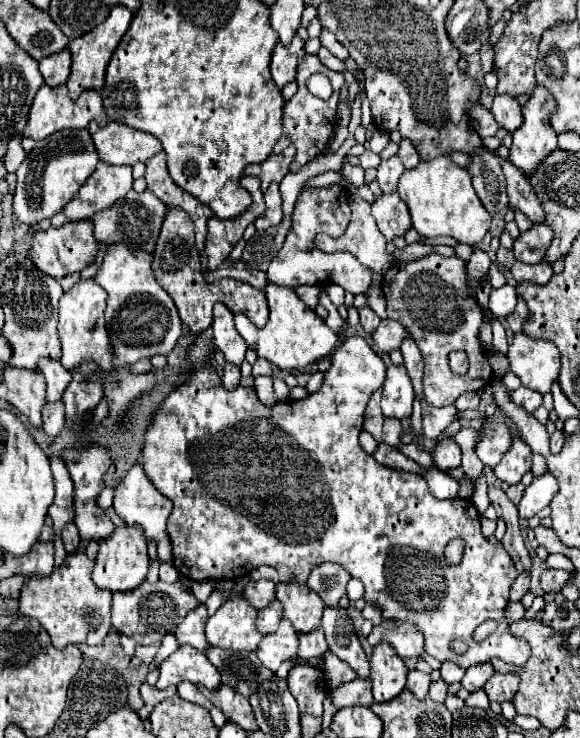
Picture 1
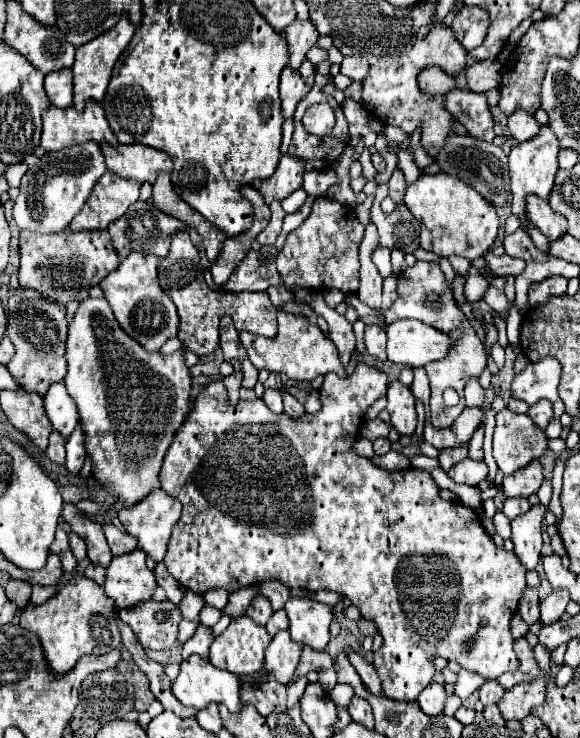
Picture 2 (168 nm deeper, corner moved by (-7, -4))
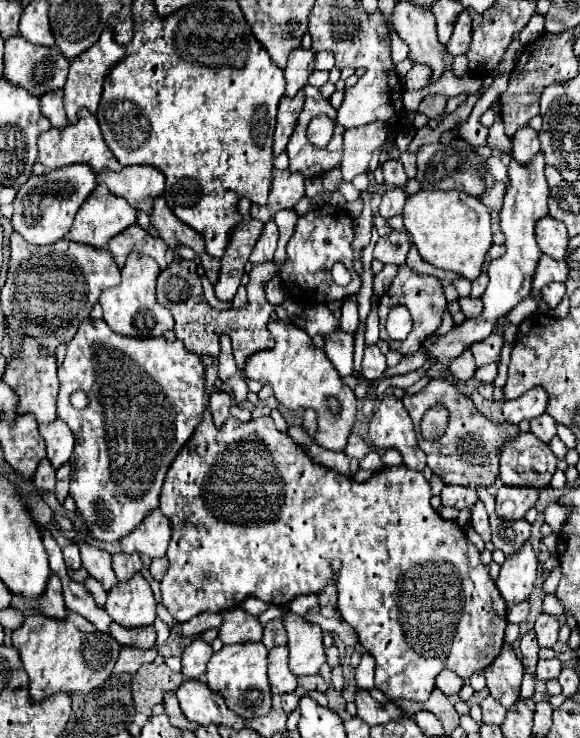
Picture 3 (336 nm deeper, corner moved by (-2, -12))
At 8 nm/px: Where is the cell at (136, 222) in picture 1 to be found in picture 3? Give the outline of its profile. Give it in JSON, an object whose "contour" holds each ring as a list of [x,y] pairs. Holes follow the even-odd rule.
{"contour":[[[138,224],[126,228],[126,232],[120,232],[118,236],[114,236],[114,240],[110,240],[108,244],[108,252],[112,254],[112,258],[116,260],[118,266],[124,266],[126,256],[130,252],[140,252],[146,256],[152,256],[160,268],[166,268],[166,254],[168,254],[168,246],[164,244],[162,238],[154,238],[150,232],[142,230]]]}

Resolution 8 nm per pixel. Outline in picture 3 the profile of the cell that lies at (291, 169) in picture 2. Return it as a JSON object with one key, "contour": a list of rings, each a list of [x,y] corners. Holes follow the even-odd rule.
{"contour":[[[274,168],[274,182],[268,196],[268,204],[266,206],[254,204],[250,216],[254,220],[268,222],[274,218],[276,210],[292,210],[302,196],[304,196],[304,176],[292,174],[290,170]]]}

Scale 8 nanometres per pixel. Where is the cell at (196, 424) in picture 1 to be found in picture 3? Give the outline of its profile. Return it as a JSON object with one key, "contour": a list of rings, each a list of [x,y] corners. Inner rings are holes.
{"contour":[[[206,410],[202,424],[194,430],[190,444],[186,444],[186,448],[182,448],[182,452],[178,454],[178,460],[174,460],[174,464],[170,466],[170,472],[166,474],[166,484],[162,486],[160,510],[172,524],[172,540],[170,540],[170,546],[166,552],[166,556],[170,560],[170,568],[164,574],[164,580],[160,582],[160,590],[162,590],[162,598],[164,598],[162,604],[180,622],[188,622],[192,616],[198,616],[202,612],[224,612],[230,608],[238,608],[246,596],[260,598],[274,606],[286,606],[296,596],[318,594],[326,586],[326,580],[330,580],[330,576],[332,576],[332,568],[330,568],[332,560],[340,558],[342,568],[336,578],[336,586],[338,586],[336,610],[340,612],[342,620],[354,628],[360,644],[376,660],[376,688],[380,692],[384,692],[384,696],[388,700],[406,698],[406,700],[426,702],[436,686],[434,684],[436,676],[444,668],[454,670],[460,678],[466,680],[472,676],[472,672],[486,670],[488,664],[494,662],[494,658],[498,656],[502,642],[504,642],[504,626],[506,626],[506,614],[508,614],[506,604],[488,574],[488,566],[484,566],[480,562],[480,552],[466,540],[464,530],[458,528],[456,522],[448,522],[448,520],[440,518],[440,514],[430,506],[430,498],[432,498],[430,484],[426,482],[422,472],[414,472],[406,466],[390,466],[376,472],[368,482],[358,484],[348,476],[336,474],[332,470],[326,470],[326,468],[314,464],[308,458],[308,454],[302,452],[302,448],[296,446],[288,434],[276,430],[270,416],[262,416],[262,418],[256,418],[250,422],[240,422],[230,416],[226,420],[226,424],[218,430],[212,422],[210,412]]]}

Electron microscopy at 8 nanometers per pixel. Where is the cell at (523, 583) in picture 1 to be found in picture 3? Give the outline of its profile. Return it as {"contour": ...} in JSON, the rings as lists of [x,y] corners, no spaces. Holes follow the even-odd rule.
{"contour":[[[530,630],[526,636],[522,636],[520,640],[520,652],[522,652],[522,664],[524,664],[524,672],[526,674],[534,674],[536,672],[536,664],[538,664],[538,642],[534,636],[534,630]]]}

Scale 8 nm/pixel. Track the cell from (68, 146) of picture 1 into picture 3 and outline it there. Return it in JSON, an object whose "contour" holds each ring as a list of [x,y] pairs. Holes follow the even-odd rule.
{"contour":[[[72,164],[70,168],[62,168],[58,172],[46,172],[42,176],[30,176],[26,184],[16,194],[14,200],[14,230],[28,244],[54,244],[64,238],[72,226],[72,220],[82,206],[82,202],[90,196],[96,186],[96,176],[84,164]]]}

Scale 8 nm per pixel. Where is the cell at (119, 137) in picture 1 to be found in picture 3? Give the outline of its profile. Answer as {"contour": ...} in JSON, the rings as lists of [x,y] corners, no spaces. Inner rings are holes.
{"contour":[[[126,166],[122,172],[100,172],[98,182],[106,184],[114,196],[124,198],[132,208],[150,214],[152,204],[164,194],[164,176],[156,168]]]}

